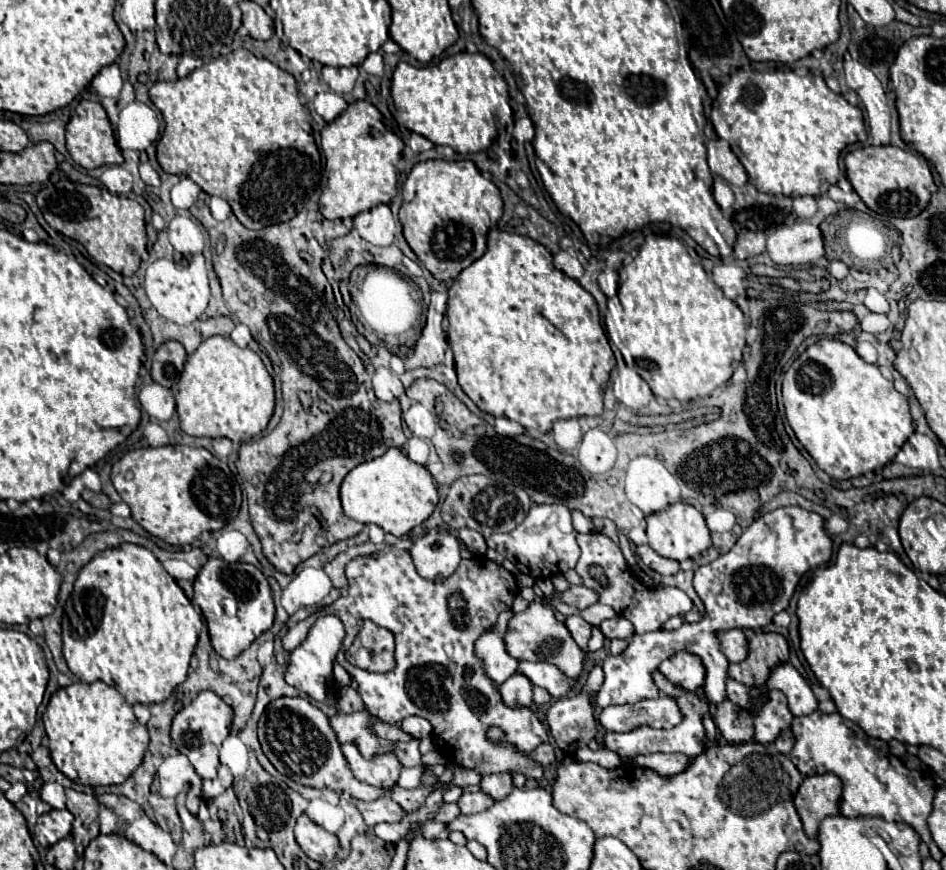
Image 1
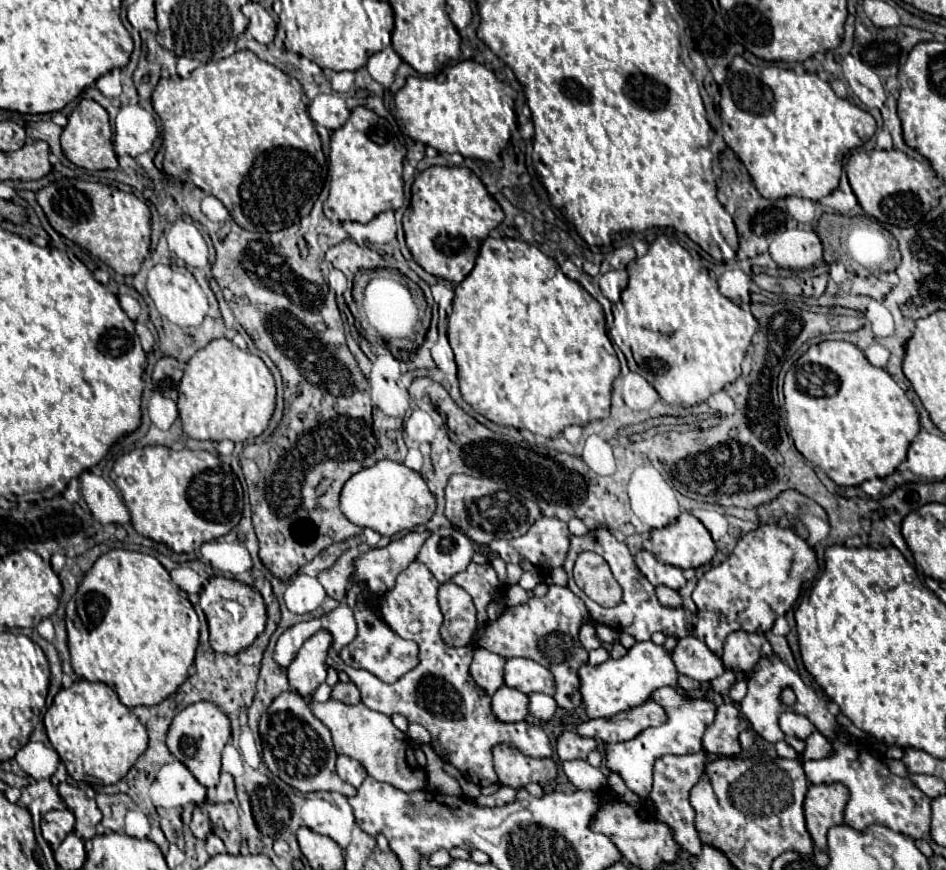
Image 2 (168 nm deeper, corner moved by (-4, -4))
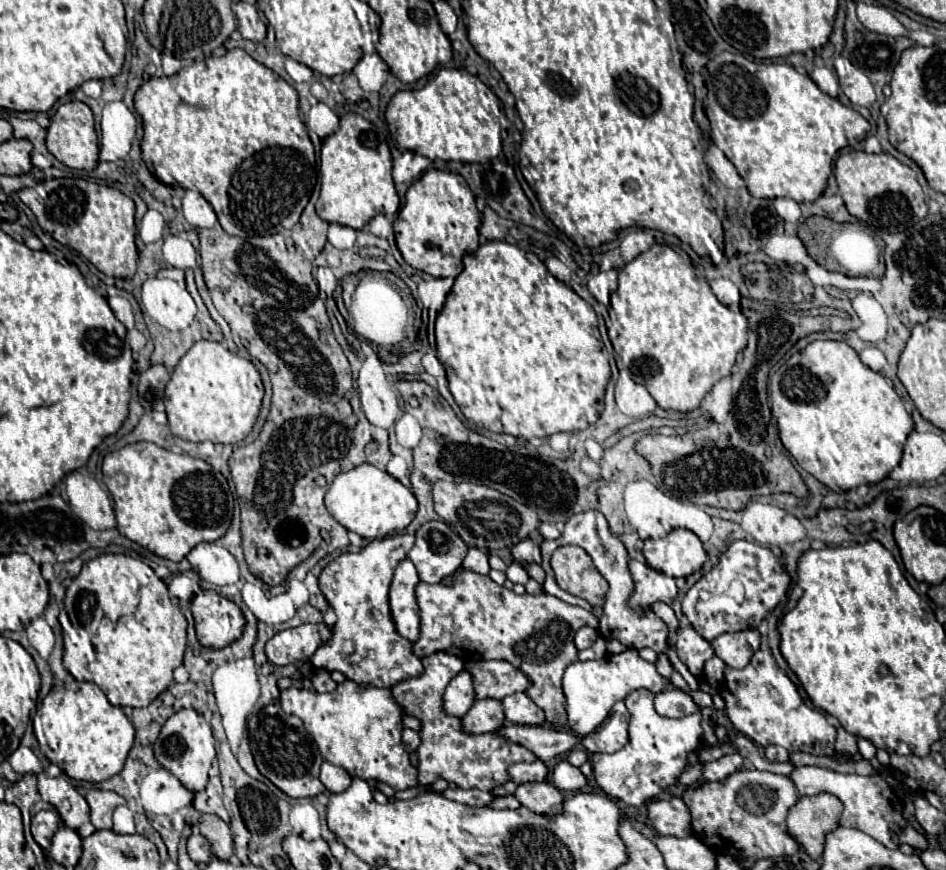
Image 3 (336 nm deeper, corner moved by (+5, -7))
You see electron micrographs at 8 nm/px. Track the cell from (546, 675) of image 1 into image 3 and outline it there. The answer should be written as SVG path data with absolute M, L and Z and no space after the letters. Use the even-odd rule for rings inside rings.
M482 660L470 662L466 668L474 674L474 690L476 698L498 698L524 692L530 688L530 680L522 670L510 666L506 660Z

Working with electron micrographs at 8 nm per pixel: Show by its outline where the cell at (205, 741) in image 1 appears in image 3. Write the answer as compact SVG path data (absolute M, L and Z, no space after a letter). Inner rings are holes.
M178 710L166 720L158 740L154 742L156 760L170 770L190 792L200 792L206 788L208 770L216 758L216 738L210 724L196 710Z

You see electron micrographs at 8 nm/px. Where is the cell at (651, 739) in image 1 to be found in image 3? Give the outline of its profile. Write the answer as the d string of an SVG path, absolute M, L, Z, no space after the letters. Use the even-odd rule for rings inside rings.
M644 688L628 694L624 704L632 714L628 744L614 754L594 754L592 768L598 786L610 798L620 800L628 806L642 806L680 778L686 756L700 746L702 718L700 714L690 714L684 718L658 716L652 706L652 692Z

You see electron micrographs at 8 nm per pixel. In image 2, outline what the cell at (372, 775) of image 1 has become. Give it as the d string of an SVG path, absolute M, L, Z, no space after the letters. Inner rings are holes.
M341 755L339 759L337 759L337 775L343 779L343 781L347 781L347 783L351 783L353 787L359 787L361 783L363 783L363 779L365 779L365 771L363 771L363 767L355 761L355 759L351 759L351 757L347 757L347 755Z

